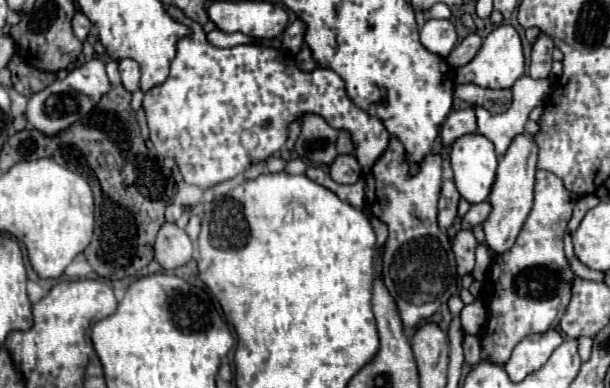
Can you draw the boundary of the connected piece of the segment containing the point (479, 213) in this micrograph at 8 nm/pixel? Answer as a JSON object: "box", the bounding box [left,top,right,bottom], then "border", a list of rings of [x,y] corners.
{"box":[461,202,491,228],"border":[[[479,202],[479,204],[471,204],[469,212],[463,216],[461,224],[465,228],[465,222],[469,222],[469,226],[475,226],[475,224],[483,224],[483,220],[489,216],[491,212],[491,204],[489,202]]]}

